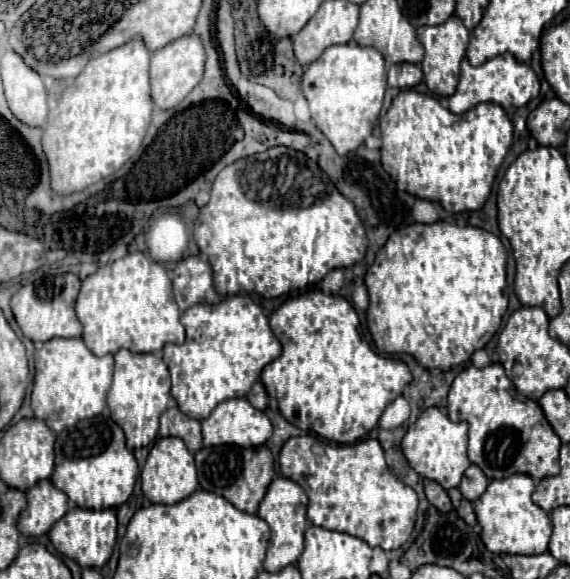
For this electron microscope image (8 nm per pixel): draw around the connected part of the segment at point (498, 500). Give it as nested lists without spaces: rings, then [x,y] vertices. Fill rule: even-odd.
[[[513,474],[509,478],[493,480],[487,486],[485,494],[473,502],[477,520],[483,526],[481,540],[487,546],[487,550],[491,550],[493,554],[525,554],[525,556],[547,550],[553,526],[549,514],[531,500],[533,490],[535,482],[531,476]]]

